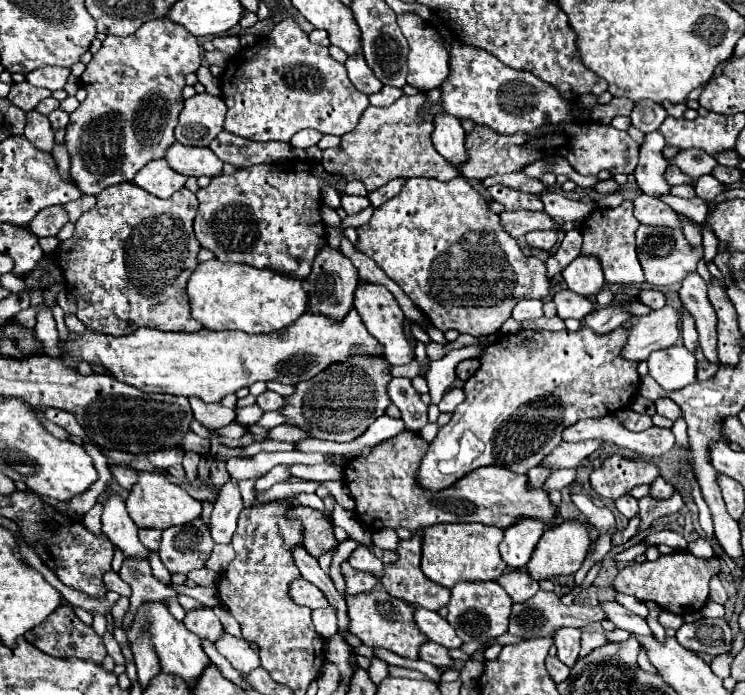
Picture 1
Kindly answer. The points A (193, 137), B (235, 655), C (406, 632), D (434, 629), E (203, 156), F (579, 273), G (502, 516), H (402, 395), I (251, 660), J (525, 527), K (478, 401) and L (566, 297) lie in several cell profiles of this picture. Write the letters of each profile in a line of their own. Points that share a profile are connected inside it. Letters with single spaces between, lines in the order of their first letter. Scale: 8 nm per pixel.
A
B I
C
D
E
F
G
H
J
K
L

